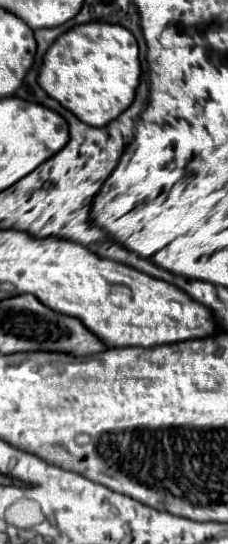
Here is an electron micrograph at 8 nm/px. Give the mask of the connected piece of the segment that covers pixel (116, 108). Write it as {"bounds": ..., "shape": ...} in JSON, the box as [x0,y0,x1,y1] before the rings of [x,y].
{"bounds":[38,21,140,127],"shape":[[[100,21],[76,25],[62,33],[44,55],[38,83],[80,121],[92,127],[104,127],[134,101],[140,83],[138,43],[122,25]]]}

